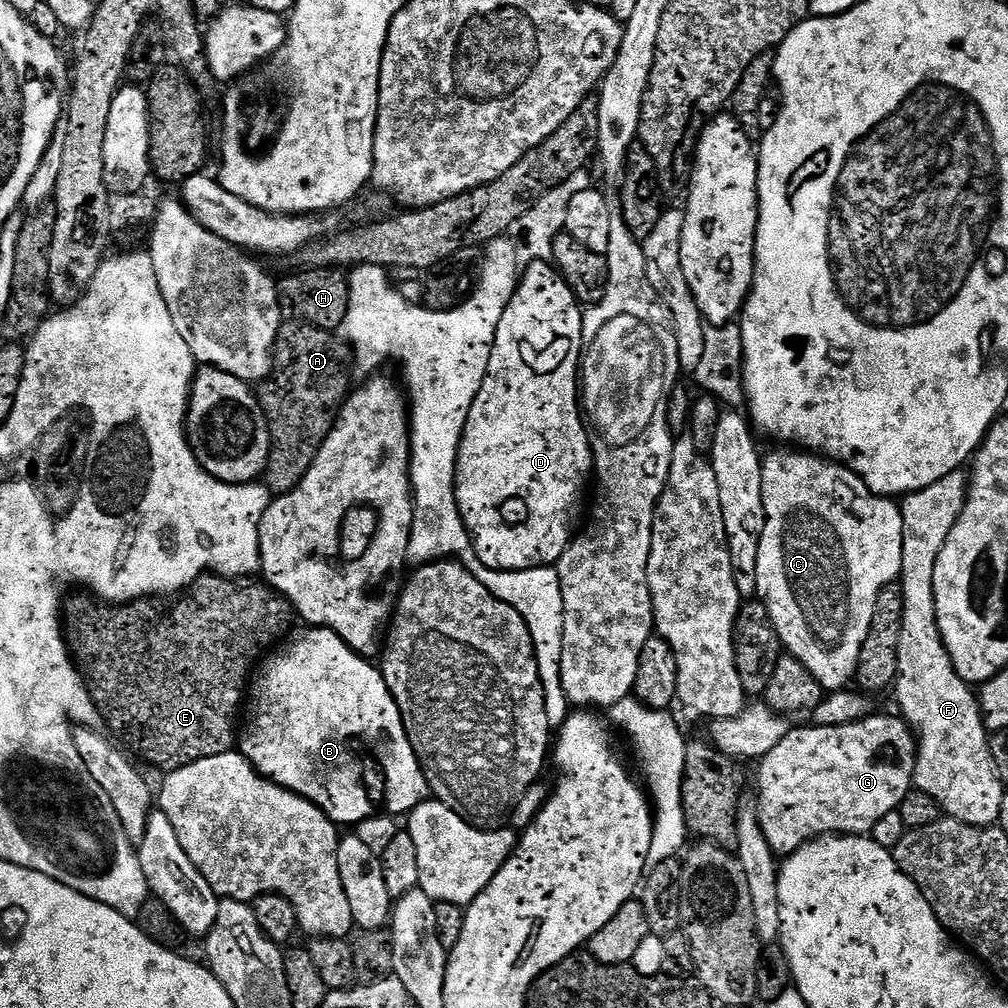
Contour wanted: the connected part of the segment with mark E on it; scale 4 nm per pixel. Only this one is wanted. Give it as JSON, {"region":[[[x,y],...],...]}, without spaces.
{"region":[[[204,574],[196,579],[200,580],[194,581],[193,584],[191,581],[187,591],[179,598],[173,599],[176,601],[169,608],[163,608],[156,601],[159,599],[156,598],[130,600],[127,602],[101,602],[99,599],[93,598],[88,594],[70,597],[68,605],[62,608],[62,631],[68,642],[68,651],[73,661],[78,665],[83,679],[86,681],[86,687],[92,694],[92,702],[96,706],[97,713],[102,717],[102,720],[104,716],[105,722],[108,723],[109,730],[107,729],[107,731],[113,737],[121,736],[146,763],[153,764],[156,768],[161,768],[161,773],[164,774],[178,770],[187,764],[198,762],[202,758],[214,758],[218,754],[226,754],[237,747],[238,717],[241,715],[240,703],[243,700],[245,703],[246,689],[249,687],[250,677],[253,675],[257,665],[261,663],[265,653],[273,645],[283,641],[289,635],[287,632],[291,630],[292,620],[294,621],[294,609],[292,605],[263,579],[250,576],[233,578],[230,576],[217,576],[215,574]]]}

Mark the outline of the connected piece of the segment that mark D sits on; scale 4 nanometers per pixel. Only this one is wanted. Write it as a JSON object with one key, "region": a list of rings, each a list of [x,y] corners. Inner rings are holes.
{"region":[[[543,260],[531,261],[523,269],[516,285],[516,293],[510,298],[502,318],[498,322],[498,330],[494,338],[494,346],[490,354],[490,366],[486,370],[486,378],[482,382],[482,390],[474,398],[468,411],[464,433],[458,446],[456,459],[456,501],[462,514],[462,522],[472,539],[474,550],[485,566],[499,572],[521,572],[527,568],[546,568],[555,565],[556,561],[569,546],[568,519],[572,516],[572,507],[584,488],[584,475],[593,471],[592,447],[588,441],[588,430],[584,427],[582,404],[578,399],[578,369],[582,363],[584,348],[584,314],[582,305],[570,286],[551,263]]]}

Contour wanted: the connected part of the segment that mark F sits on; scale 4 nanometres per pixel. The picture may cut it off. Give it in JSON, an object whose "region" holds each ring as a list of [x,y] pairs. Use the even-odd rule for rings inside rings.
{"region":[[[963,471],[951,472],[946,474],[946,478],[938,478],[938,482],[922,490],[907,493],[900,504],[904,541],[898,583],[900,592],[904,595],[904,609],[894,693],[896,692],[896,704],[900,707],[899,715],[908,721],[908,727],[913,733],[918,734],[915,787],[930,794],[930,798],[938,802],[945,817],[975,828],[987,828],[999,821],[1006,785],[998,778],[994,758],[990,754],[990,733],[984,726],[977,693],[954,670],[954,662],[938,630],[934,606],[934,566],[938,562],[938,554],[942,554],[942,546],[946,546],[946,538],[950,538],[950,530],[954,530],[956,519],[968,500],[969,487],[969,477]]]}

